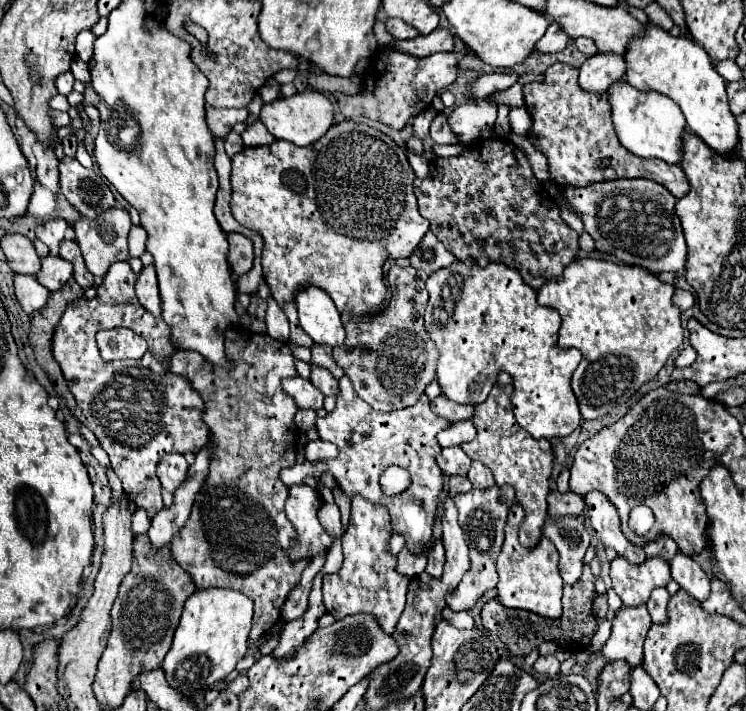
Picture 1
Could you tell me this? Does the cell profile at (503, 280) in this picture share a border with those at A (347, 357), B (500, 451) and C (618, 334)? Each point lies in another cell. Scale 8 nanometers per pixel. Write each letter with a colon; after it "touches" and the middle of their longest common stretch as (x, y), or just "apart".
A: touches (426, 330)
B: touches (512, 408)
C: touches (564, 347)

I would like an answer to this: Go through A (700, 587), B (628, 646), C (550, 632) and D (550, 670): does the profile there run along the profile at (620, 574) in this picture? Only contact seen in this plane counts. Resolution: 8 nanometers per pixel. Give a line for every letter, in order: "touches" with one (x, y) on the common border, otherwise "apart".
A: touches (670, 570)
B: touches (635, 606)
C: apart
D: apart

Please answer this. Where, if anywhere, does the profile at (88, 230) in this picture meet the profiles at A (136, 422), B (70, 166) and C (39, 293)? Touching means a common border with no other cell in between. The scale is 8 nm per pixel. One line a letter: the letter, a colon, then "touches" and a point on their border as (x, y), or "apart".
A: touches (111, 265)
B: touches (100, 214)
C: apart

